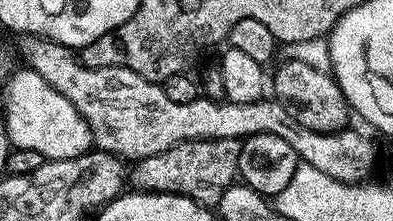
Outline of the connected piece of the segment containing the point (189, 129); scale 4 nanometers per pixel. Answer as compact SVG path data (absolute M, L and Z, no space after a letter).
M42 36L21 37L20 56L34 71L40 74L76 110L90 127L94 144L103 152L111 152L127 162L137 162L152 154L160 154L185 140L207 140L208 138L232 138L239 142L256 134L276 134L284 138L292 150L296 150L301 163L328 174L345 184L365 181L374 164L376 150L369 138L358 132L317 132L300 126L283 104L273 98L256 102L232 102L225 98L192 102L172 102L164 94L161 83L144 78L127 68L89 68L71 49L46 40Z

